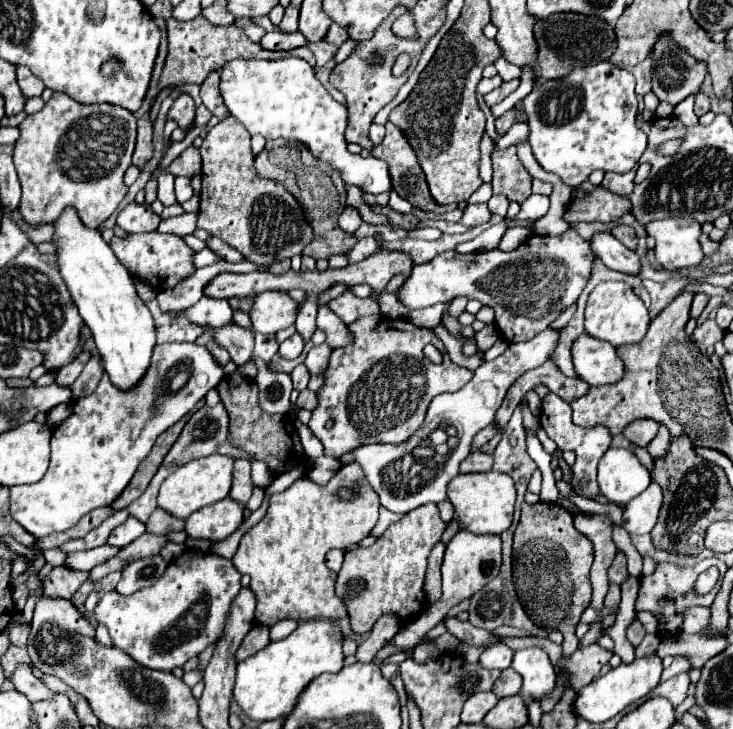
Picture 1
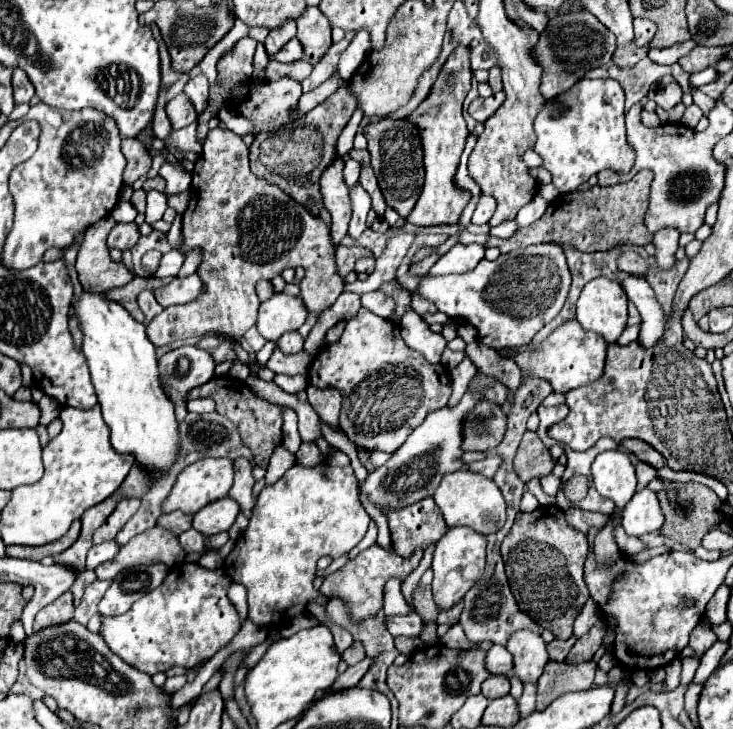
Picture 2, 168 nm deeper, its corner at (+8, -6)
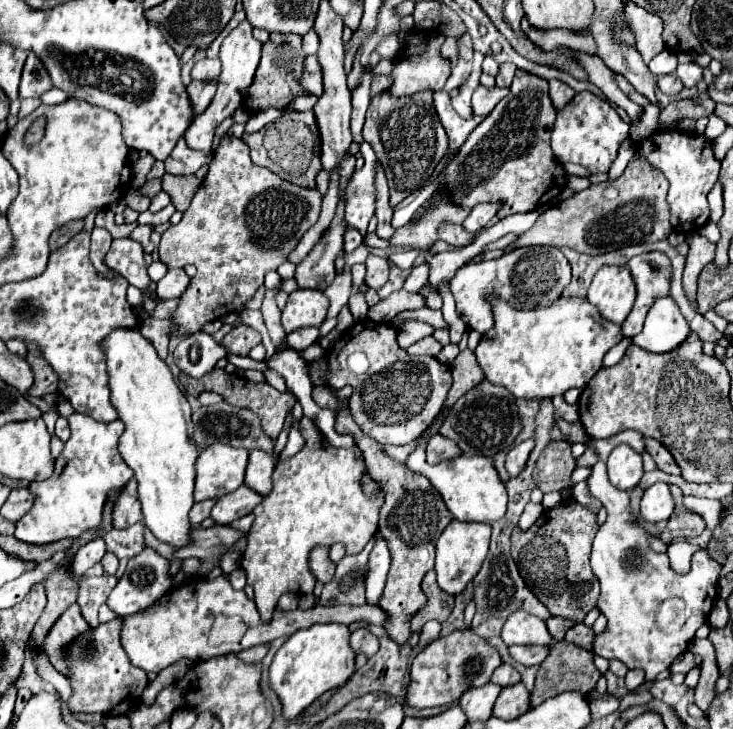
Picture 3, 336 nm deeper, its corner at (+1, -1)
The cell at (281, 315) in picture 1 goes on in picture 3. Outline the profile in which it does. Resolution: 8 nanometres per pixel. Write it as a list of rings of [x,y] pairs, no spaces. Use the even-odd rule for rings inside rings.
[[[297,289],[289,293],[285,309],[281,311],[281,325],[285,333],[301,327],[319,327],[327,315],[329,301],[321,291]]]

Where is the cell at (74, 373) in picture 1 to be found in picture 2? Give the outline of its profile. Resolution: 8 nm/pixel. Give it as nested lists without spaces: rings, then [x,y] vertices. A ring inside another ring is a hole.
[[[44,395],[40,402],[38,402],[38,406],[42,410],[42,416],[40,416],[40,424],[42,426],[48,426],[54,418],[59,417],[62,409],[57,400],[50,398],[48,395]]]

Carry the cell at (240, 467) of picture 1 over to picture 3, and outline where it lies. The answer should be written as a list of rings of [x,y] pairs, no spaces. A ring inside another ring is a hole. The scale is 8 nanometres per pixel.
[[[251,451],[247,471],[245,471],[245,485],[257,491],[259,495],[269,495],[271,493],[271,473],[273,473],[275,461],[269,453],[265,451]]]

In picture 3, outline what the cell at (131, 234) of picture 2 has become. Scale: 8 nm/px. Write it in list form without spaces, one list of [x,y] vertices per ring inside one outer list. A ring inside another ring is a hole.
[[[125,237],[125,239],[113,239],[109,253],[105,255],[105,263],[121,273],[131,285],[137,289],[147,289],[151,279],[145,269],[145,259],[143,259],[143,247],[139,241]]]

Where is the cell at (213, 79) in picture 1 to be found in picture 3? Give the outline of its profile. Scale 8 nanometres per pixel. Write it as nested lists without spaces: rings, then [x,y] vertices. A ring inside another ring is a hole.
[[[201,59],[193,71],[191,71],[191,79],[193,81],[205,81],[205,79],[215,79],[219,77],[221,71],[221,63],[219,59]]]

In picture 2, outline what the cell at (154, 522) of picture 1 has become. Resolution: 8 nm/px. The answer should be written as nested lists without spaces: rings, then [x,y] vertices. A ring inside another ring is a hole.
[[[170,512],[170,514],[162,514],[162,518],[158,520],[158,524],[162,528],[172,530],[174,534],[182,534],[184,530],[192,528],[192,518],[194,514],[184,514],[184,512]]]

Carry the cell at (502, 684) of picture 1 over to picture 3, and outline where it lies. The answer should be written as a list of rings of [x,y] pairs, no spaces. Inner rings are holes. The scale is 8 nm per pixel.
[[[503,663],[503,665],[499,665],[497,671],[493,671],[491,681],[493,681],[495,685],[499,685],[499,687],[509,687],[509,685],[519,683],[519,681],[521,681],[521,675],[517,673],[517,669],[513,669],[511,665]]]

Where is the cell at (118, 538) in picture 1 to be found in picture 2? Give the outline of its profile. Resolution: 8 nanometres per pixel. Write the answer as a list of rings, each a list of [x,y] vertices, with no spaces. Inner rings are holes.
[[[114,540],[92,546],[92,548],[90,548],[90,554],[88,554],[88,558],[86,558],[86,568],[96,568],[98,564],[114,558],[116,552],[118,552],[118,544],[116,544]]]

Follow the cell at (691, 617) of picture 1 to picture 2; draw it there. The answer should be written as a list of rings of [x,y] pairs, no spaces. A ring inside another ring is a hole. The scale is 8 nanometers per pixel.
[[[698,624],[696,630],[692,630],[692,636],[690,636],[690,648],[694,648],[696,656],[700,656],[714,644],[714,640],[716,640],[716,634],[708,626]]]

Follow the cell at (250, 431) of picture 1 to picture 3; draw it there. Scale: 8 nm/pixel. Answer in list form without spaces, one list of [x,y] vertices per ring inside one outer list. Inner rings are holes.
[[[213,369],[211,373],[207,373],[207,375],[201,377],[201,379],[193,379],[193,377],[189,377],[189,375],[181,375],[179,381],[181,381],[181,385],[185,387],[185,391],[187,391],[189,395],[195,395],[195,397],[197,397],[197,395],[203,393],[203,391],[215,391],[215,393],[219,393],[227,403],[231,403],[231,405],[235,405],[235,407],[251,409],[253,413],[259,415],[261,427],[265,429],[265,435],[269,435],[273,441],[279,437],[287,415],[291,413],[291,409],[293,409],[295,403],[297,403],[295,395],[289,393],[289,391],[279,393],[275,387],[271,387],[271,385],[267,385],[267,383],[251,383],[251,381],[247,381],[247,379],[241,377],[241,375],[229,375],[225,369]]]

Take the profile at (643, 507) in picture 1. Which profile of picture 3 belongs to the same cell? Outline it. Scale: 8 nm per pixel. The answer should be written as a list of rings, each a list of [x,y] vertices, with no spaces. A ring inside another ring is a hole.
[[[667,483],[651,485],[641,499],[641,519],[645,523],[667,521],[673,513],[673,499]]]

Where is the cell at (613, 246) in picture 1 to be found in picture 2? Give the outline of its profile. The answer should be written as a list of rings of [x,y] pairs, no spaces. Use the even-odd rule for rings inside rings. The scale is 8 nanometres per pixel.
[[[624,276],[622,286],[626,290],[628,300],[632,300],[636,304],[636,308],[642,316],[638,344],[642,348],[656,346],[664,334],[666,314],[664,314],[660,302],[656,300],[654,290],[650,288],[650,284],[644,278],[632,278],[632,276]]]

